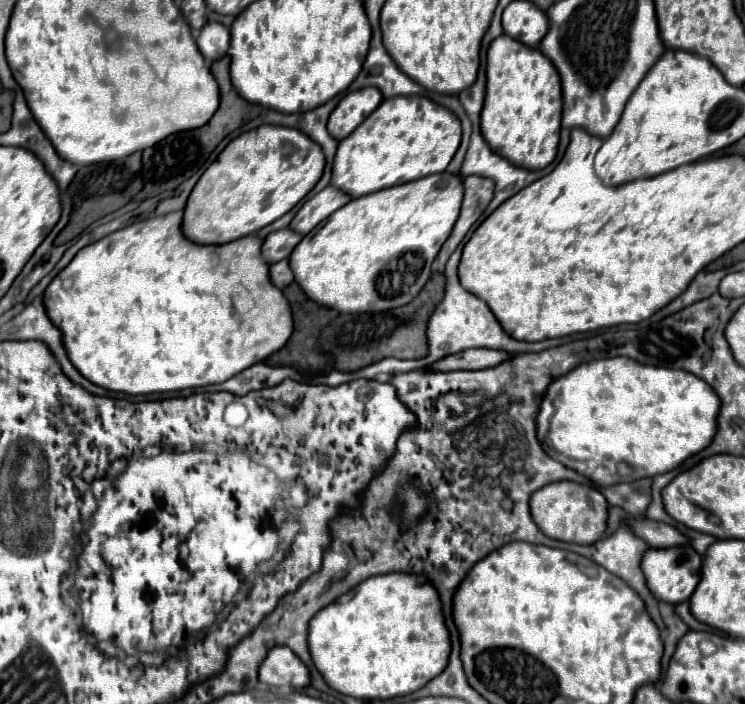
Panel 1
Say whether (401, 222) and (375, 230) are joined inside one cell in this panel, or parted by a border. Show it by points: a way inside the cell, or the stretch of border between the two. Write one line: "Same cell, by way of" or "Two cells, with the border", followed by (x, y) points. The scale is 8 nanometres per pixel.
Same cell, by way of (395, 224)

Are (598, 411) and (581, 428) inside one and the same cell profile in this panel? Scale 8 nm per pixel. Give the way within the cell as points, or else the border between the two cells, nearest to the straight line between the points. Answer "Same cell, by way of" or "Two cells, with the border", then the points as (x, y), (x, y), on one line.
Same cell, by way of (594, 420)

